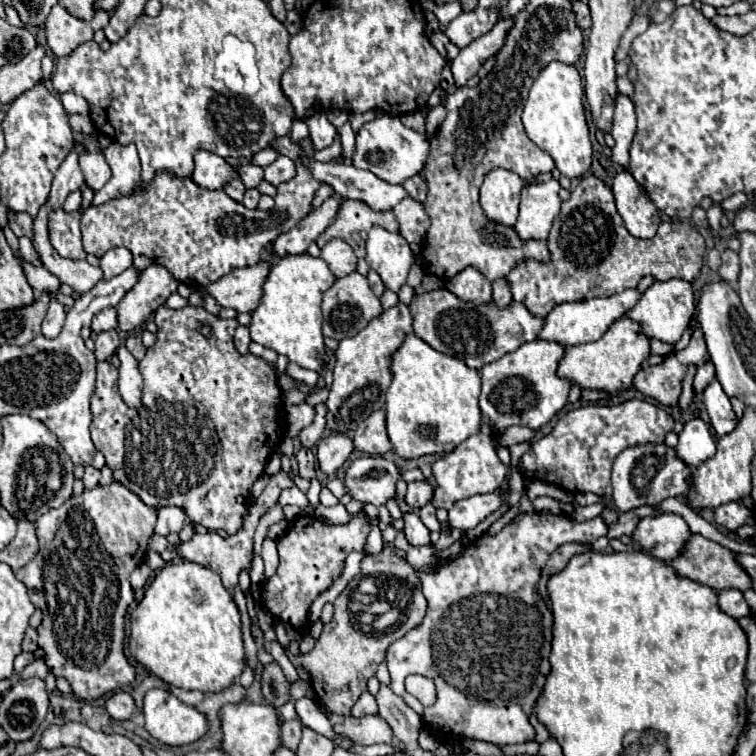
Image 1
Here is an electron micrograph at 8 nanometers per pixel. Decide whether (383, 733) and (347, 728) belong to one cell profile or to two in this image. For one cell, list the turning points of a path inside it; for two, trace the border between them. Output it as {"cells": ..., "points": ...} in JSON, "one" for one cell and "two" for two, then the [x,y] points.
{"cells":"one","points":[[365,729]]}

